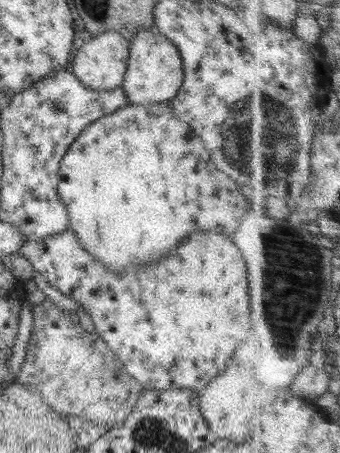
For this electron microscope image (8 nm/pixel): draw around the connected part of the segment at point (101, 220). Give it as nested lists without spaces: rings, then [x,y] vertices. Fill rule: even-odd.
[[[167,103],[144,105],[128,105],[119,108],[108,115],[103,115],[82,131],[82,134],[70,145],[68,151],[62,156],[59,165],[59,182],[57,185],[61,201],[68,210],[69,229],[74,231],[85,251],[95,260],[115,271],[124,271],[127,267],[152,263],[156,259],[166,257],[172,249],[176,249],[195,231],[215,231],[233,235],[241,222],[241,218],[252,210],[257,198],[240,187],[233,179],[230,179],[223,171],[220,171],[211,160],[210,152],[204,143],[190,128],[188,123],[180,121],[168,107]]]

